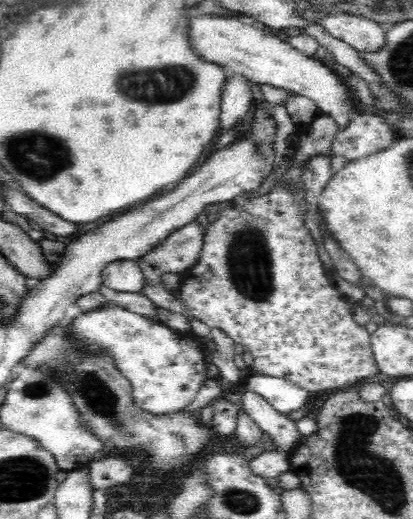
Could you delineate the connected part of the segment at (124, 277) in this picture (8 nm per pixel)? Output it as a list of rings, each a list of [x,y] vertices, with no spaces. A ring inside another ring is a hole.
[[[122,260],[112,262],[102,270],[102,284],[116,291],[140,292],[146,286],[146,280],[137,260]]]

